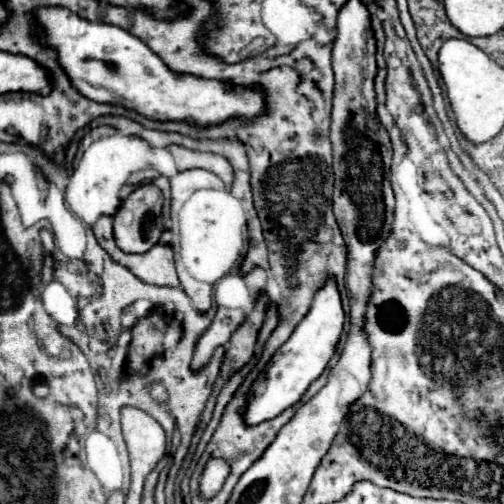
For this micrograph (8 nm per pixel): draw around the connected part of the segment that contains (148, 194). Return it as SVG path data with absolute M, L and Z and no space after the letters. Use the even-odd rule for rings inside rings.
M154 184L138 186L120 206L114 216L114 240L122 252L148 252L158 244L162 226L162 194Z

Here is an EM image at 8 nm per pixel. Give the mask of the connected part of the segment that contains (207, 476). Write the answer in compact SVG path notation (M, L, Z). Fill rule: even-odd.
M220 458L208 460L206 470L204 470L202 478L200 478L200 492L202 492L202 496L204 498L214 496L222 488L224 478L228 476L228 472L230 472L230 466L224 460L220 460Z

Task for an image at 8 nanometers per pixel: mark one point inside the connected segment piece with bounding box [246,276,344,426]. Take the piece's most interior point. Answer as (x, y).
(302, 358)

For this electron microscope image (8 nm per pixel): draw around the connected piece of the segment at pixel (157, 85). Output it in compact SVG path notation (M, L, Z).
M60 6L38 8L36 18L46 32L44 42L58 50L58 60L74 88L94 102L122 106L152 120L188 122L198 128L218 126L230 118L238 118L242 124L252 124L266 114L262 86L176 74L174 70L168 70L168 66L164 66L140 38L124 28L82 20Z

